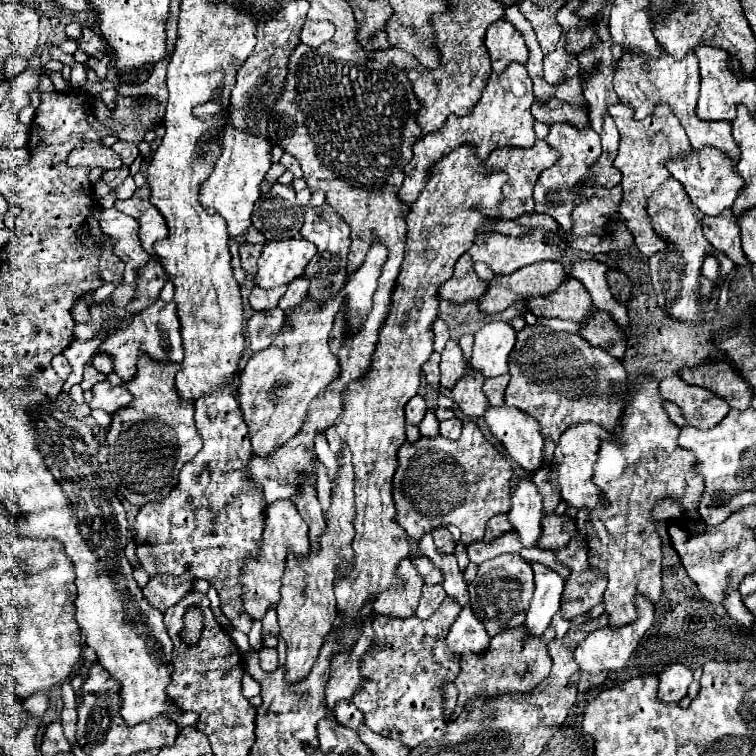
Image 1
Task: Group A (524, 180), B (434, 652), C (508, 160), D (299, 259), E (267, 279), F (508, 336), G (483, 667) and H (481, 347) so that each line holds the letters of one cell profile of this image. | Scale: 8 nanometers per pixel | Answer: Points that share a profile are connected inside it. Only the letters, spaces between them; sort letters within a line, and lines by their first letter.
A C
B
D E
F H
G

